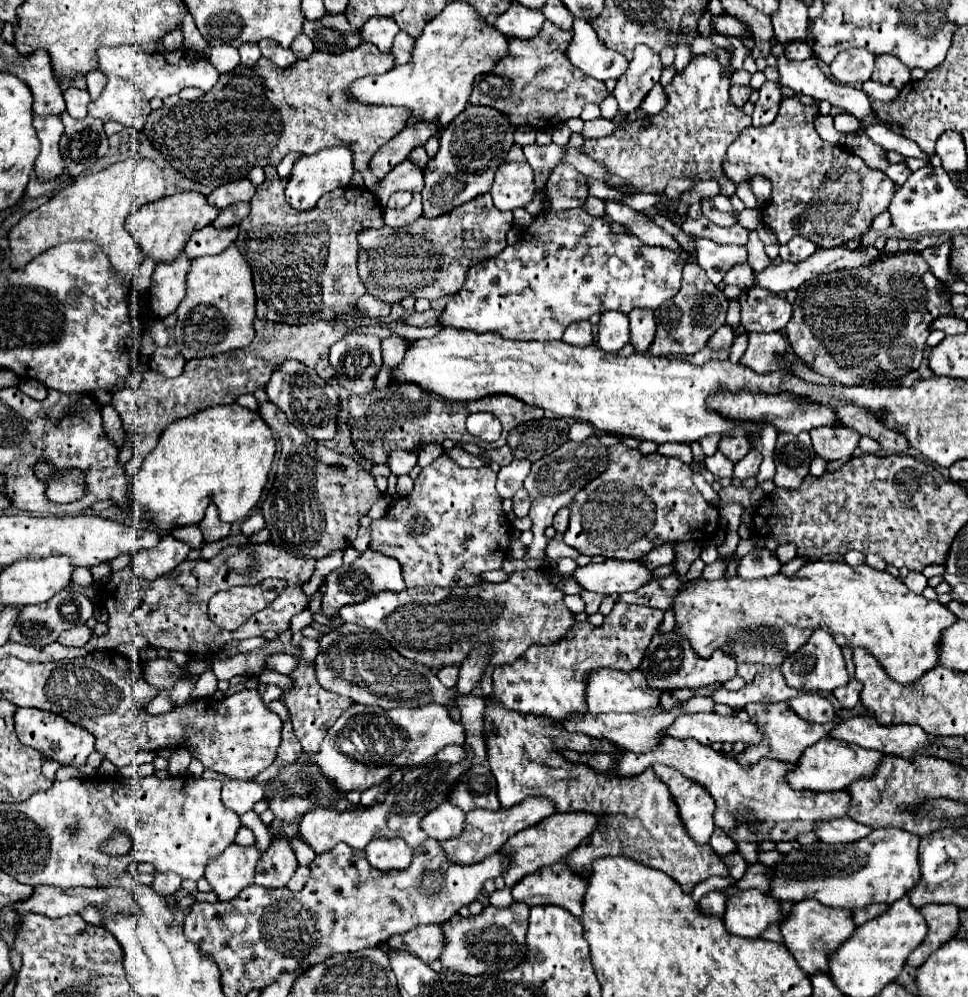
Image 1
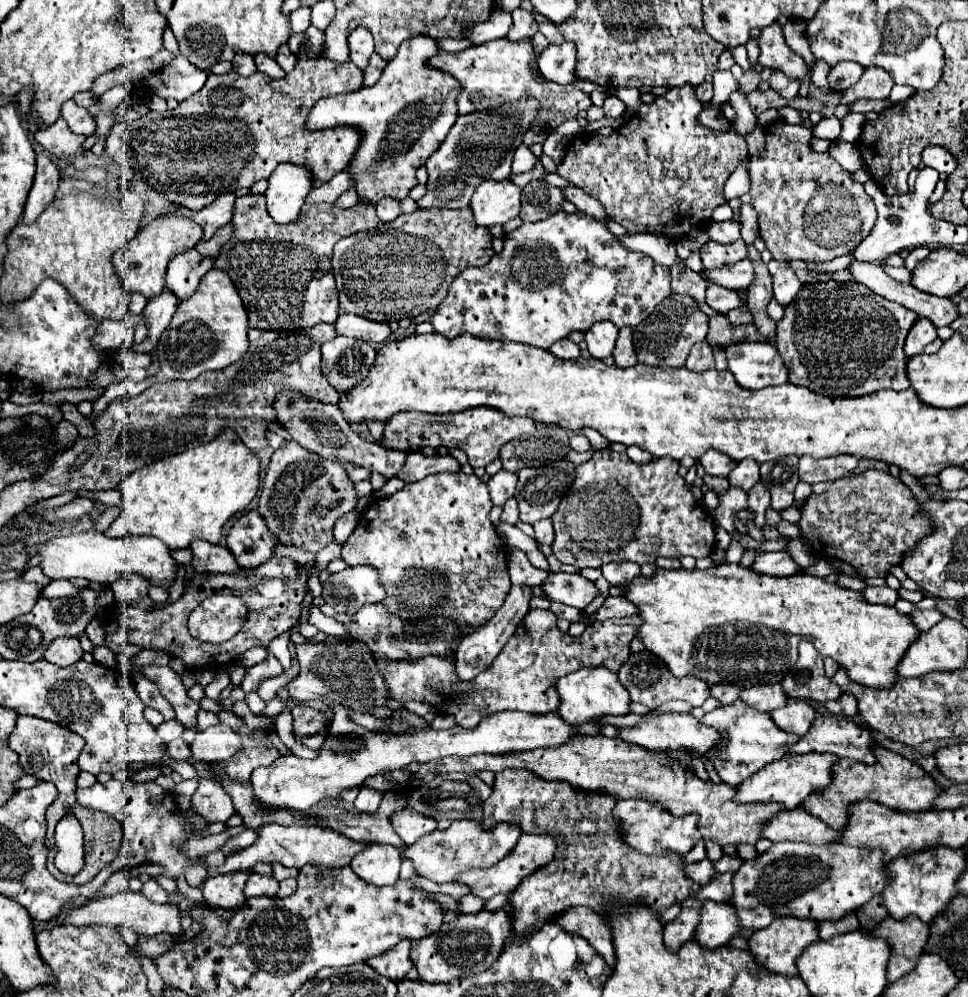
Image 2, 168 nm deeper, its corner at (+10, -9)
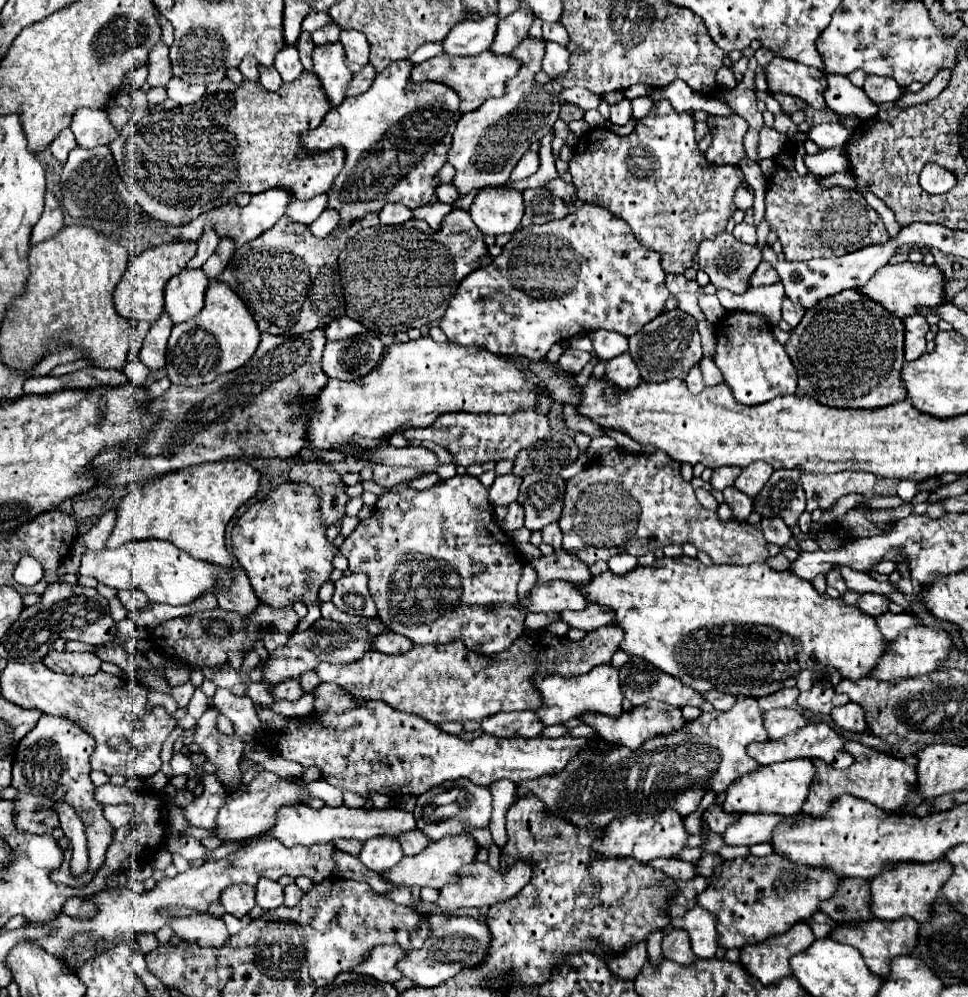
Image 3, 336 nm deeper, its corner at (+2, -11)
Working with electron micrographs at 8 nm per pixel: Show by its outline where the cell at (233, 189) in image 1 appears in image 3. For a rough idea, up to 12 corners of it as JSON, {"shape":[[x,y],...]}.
{"shape":[[206,228],[198,252],[190,260],[190,270],[202,264],[214,254],[220,238],[212,228]]}

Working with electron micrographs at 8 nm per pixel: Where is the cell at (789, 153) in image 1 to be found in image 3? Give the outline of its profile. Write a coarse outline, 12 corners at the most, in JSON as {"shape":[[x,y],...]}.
{"shape":[[776,156],[766,220],[788,262],[890,240],[848,188],[798,176]]}

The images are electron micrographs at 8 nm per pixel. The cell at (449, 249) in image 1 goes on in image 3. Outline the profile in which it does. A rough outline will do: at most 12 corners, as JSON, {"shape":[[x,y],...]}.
{"shape":[[464,210],[408,220],[340,252],[346,316],[424,328],[492,262]]}

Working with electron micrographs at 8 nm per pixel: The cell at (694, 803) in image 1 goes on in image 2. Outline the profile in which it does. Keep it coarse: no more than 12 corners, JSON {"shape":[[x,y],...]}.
{"shape":[[618,800],[624,840],[642,854],[680,856],[702,840],[698,816]]}

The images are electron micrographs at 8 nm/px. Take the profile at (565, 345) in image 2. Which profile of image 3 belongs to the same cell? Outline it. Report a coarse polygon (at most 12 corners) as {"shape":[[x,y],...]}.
{"shape":[[566,348],[558,366],[578,374],[590,362],[590,354]]}

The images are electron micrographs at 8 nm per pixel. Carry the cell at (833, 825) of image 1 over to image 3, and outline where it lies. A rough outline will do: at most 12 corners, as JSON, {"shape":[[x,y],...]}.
{"shape":[[782,816],[740,818],[722,834],[728,846],[768,842]]}

